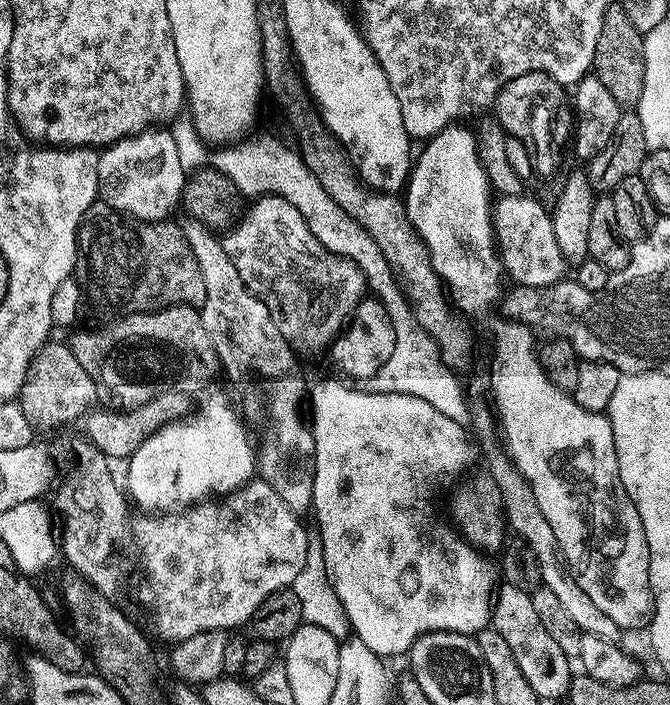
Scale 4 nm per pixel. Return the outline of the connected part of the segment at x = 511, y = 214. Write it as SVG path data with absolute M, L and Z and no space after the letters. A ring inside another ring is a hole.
M501 195L497 204L495 201L490 212L494 241L502 268L516 279L517 285L545 288L565 279L567 272L564 271L569 271L570 265L562 258L562 250L558 250L558 238L554 234L549 209L544 209L538 201L526 195Z

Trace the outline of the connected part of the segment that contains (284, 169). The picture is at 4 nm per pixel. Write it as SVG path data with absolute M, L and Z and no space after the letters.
M173 123L170 131L174 143L178 145L178 159L181 160L185 170L206 168L211 165L234 182L241 197L286 198L286 202L290 202L290 206L294 206L294 210L302 214L302 218L310 226L310 234L314 234L314 238L318 238L318 242L322 242L326 250L345 256L359 265L363 270L367 287L375 299L381 300L384 292L401 292L399 284L396 283L396 276L386 262L386 254L378 250L378 242L374 242L374 238L370 238L370 234L366 234L366 230L362 230L362 226L358 226L358 222L350 218L350 214L346 214L346 210L342 210L342 206L338 206L338 202L334 202L334 198L330 198L326 190L322 190L322 182L314 178L314 174L308 169L295 147L287 148L280 140L268 140L265 144L237 142L210 151L209 145L201 140L191 123L180 123Z

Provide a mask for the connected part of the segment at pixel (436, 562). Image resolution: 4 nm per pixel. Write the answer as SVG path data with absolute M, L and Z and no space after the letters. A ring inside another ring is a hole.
M324 380L310 392L310 427L314 434L316 447L316 470L314 472L314 494L311 511L316 512L318 531L322 538L324 557L328 577L342 602L344 612L348 615L348 623L355 639L366 642L370 650L381 658L388 656L403 657L413 642L423 632L461 632L467 636L475 636L489 627L492 619L494 589L498 584L498 568L492 564L483 551L477 550L463 535L451 532L444 524L436 521L436 495L443 488L448 488L472 464L472 440L468 437L468 428L454 422L454 418L446 418L442 410L434 410L430 402L422 402L422 398L414 398L410 394L382 394L356 388L347 388L336 380Z

